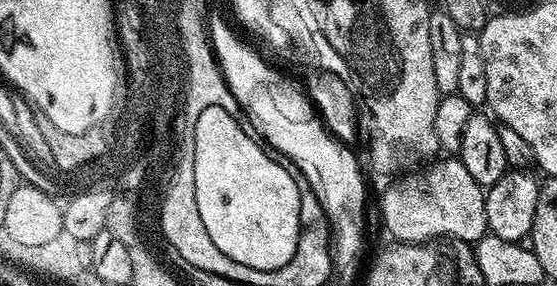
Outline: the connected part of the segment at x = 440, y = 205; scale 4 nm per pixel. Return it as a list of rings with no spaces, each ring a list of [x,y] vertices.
[[[459,158],[439,159],[399,174],[387,184],[380,199],[380,213],[389,233],[394,236],[391,238],[397,242],[415,244],[454,237],[472,245],[487,235],[483,186],[476,183]]]

